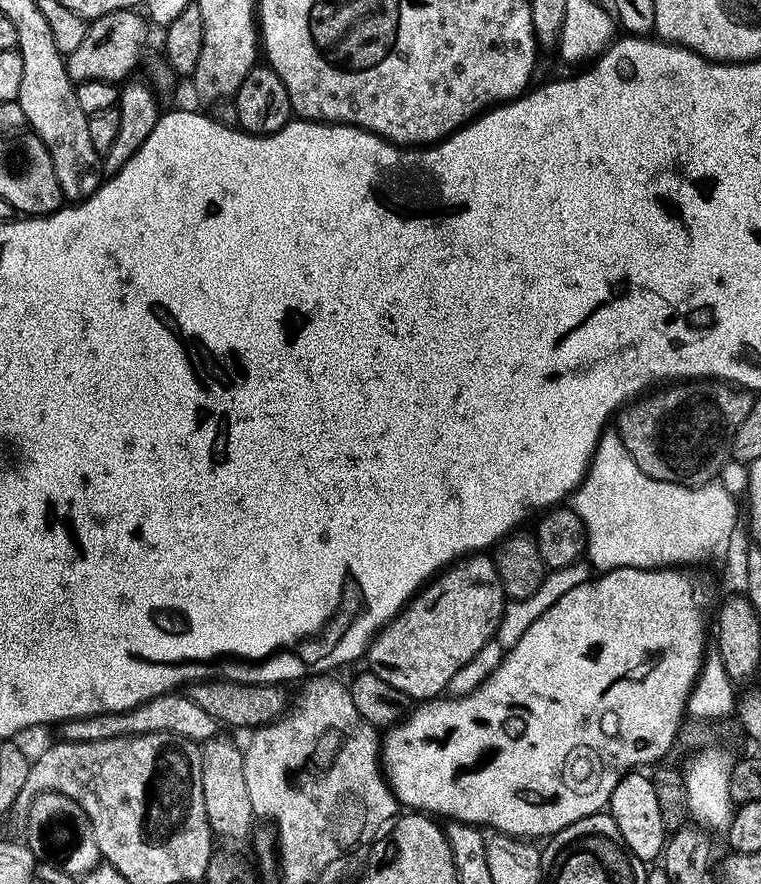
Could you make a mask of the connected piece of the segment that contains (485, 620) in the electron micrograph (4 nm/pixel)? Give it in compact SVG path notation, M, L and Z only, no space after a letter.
M469 554L433 576L405 608L376 633L366 653L367 667L409 701L435 700L447 689L450 678L495 637L505 605L504 587L498 578L495 559L488 554Z

